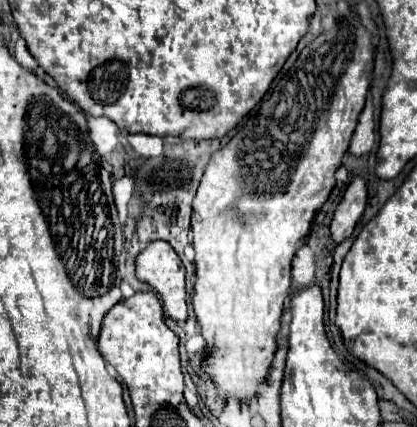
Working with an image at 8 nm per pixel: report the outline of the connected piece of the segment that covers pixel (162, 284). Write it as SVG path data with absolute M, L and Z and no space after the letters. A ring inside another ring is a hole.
M153 241L139 253L137 277L159 293L163 309L173 321L187 321L185 267L169 243Z

